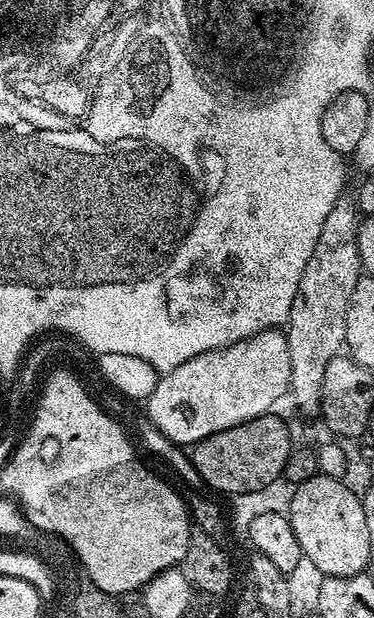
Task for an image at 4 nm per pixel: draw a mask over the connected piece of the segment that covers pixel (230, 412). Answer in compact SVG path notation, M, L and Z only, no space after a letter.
M281 330L261 331L239 343L205 351L165 372L144 401L150 427L179 445L193 445L224 429L273 412L274 402L290 389L292 361Z

